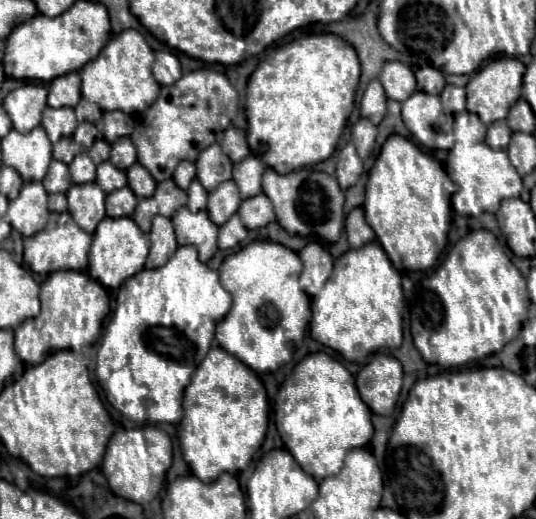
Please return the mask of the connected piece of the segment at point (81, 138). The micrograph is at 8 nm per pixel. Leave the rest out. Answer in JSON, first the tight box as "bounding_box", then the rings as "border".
{"bounding_box":[72,123,96,149],"border":[[[80,123],[78,129],[74,131],[72,139],[74,139],[78,145],[82,145],[84,149],[88,149],[88,147],[92,147],[92,143],[96,141],[96,127],[94,127],[92,123]]]}

